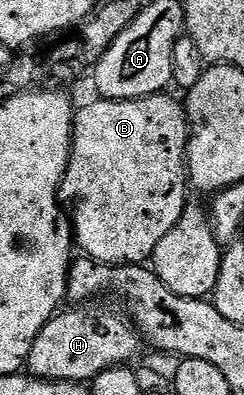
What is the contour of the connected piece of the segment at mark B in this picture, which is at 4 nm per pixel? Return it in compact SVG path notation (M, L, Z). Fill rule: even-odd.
M160 94L157 96L146 96L136 100L105 100L95 98L92 104L87 104L83 109L76 111L73 116L73 131L71 133L71 157L67 163L67 173L63 176L63 184L59 187L59 195L64 201L79 200L75 208L75 228L73 227L73 240L76 245L84 248L90 259L100 264L112 266L139 266L150 261L155 252L157 242L177 226L184 208L189 203L189 181L187 179L187 137L189 129L187 126L187 114L182 103L179 104L171 97L171 94Z

